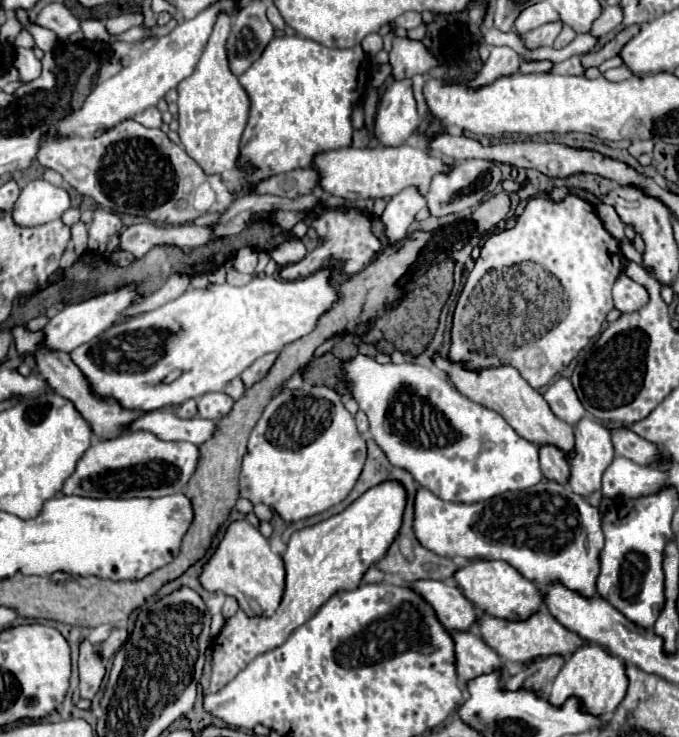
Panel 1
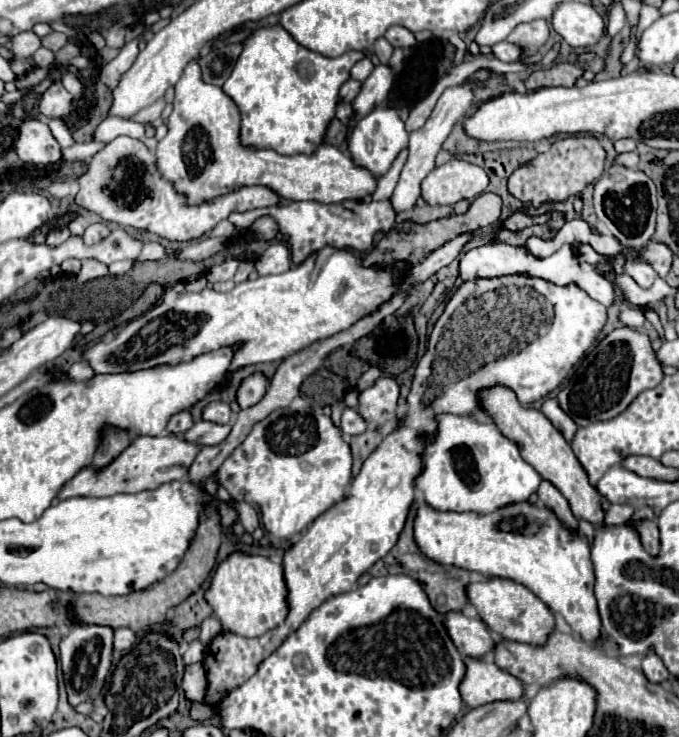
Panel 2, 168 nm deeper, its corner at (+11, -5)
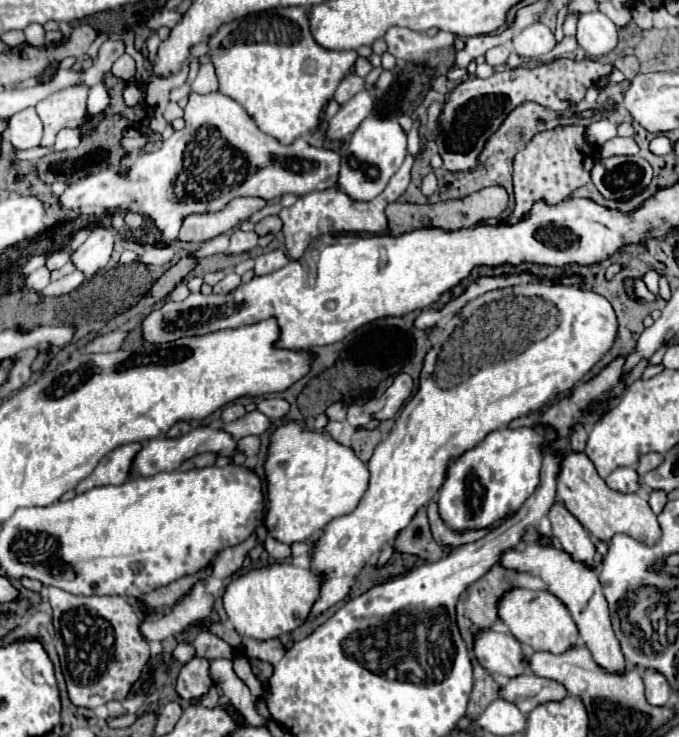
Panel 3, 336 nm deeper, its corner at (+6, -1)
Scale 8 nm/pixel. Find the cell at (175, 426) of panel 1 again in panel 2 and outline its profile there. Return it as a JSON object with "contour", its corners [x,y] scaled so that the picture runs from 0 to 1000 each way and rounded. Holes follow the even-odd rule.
{"contour":[[[293,570],[287,573],[272,589],[270,594],[275,600],[284,600],[284,602],[293,602],[293,605],[311,605],[311,602],[323,602],[334,594],[340,578],[331,575],[331,578],[323,578],[323,575],[314,575],[314,573],[302,573],[302,570]]]}

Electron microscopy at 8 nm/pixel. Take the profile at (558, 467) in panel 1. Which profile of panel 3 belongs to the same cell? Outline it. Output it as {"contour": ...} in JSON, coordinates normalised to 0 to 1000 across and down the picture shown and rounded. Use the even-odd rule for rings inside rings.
{"contour":[[[816,684],[807,703],[813,708],[813,725],[825,733],[828,746],[845,760],[857,763],[863,771],[878,773],[878,741],[860,714],[828,684]]]}

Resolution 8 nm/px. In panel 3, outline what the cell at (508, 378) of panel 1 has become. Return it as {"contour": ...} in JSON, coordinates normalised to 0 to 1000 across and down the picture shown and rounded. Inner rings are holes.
{"contour":[[[839,608],[828,613],[828,638],[822,646],[822,676],[831,681],[837,695],[866,719],[872,727],[878,727],[887,735],[898,735],[904,725],[925,725],[940,735],[948,735],[954,741],[966,738],[972,730],[972,714],[966,706],[966,697],[960,695],[951,676],[943,670],[916,670],[907,665],[898,665],[892,654],[881,646],[875,630],[863,616],[848,616]]]}

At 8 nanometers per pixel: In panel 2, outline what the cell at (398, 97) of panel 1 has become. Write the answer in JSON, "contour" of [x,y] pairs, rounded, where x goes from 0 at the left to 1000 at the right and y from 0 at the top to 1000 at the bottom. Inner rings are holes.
{"contour":[[[564,144],[564,147],[552,147],[546,149],[538,160],[532,160],[520,179],[514,182],[514,206],[517,206],[517,214],[543,228],[549,236],[561,239],[561,236],[570,236],[570,231],[576,228],[579,217],[585,214],[585,209],[599,198],[599,190],[602,190],[602,182],[596,176],[596,168],[594,163],[588,160],[585,149],[582,147],[573,147],[573,144]]]}

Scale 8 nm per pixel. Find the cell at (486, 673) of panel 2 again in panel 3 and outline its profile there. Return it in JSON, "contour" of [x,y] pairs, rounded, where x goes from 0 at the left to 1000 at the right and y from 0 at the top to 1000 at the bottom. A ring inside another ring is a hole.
{"contour":[[[769,915],[754,920],[739,936],[736,944],[745,947],[748,953],[757,953],[766,966],[778,969],[784,966],[789,958],[804,955],[804,953],[825,953],[828,947],[837,944],[834,934],[825,925],[807,923],[807,920],[795,920],[789,915]]]}

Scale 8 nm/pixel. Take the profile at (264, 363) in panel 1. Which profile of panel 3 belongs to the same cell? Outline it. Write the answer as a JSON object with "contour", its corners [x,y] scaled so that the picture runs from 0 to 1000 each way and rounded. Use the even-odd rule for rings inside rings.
{"contour":[[[386,543],[380,548],[380,556],[386,562],[392,562],[395,567],[401,567],[401,570],[412,570],[412,567],[418,567],[424,562],[427,548],[421,543]]]}

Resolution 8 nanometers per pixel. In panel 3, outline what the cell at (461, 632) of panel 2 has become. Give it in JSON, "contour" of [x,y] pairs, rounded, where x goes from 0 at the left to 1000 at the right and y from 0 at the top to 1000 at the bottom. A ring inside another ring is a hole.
{"contour":[[[736,841],[722,853],[704,858],[698,866],[698,890],[704,898],[733,920],[760,920],[772,915],[778,898],[766,871],[754,866],[754,859]]]}

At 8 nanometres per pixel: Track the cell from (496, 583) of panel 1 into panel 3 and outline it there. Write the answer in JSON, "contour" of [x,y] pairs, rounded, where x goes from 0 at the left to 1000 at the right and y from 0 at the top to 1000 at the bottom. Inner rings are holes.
{"contour":[[[760,798],[745,803],[745,809],[733,820],[736,841],[754,855],[754,860],[775,877],[789,885],[813,885],[828,887],[848,877],[851,852],[839,836],[839,828],[810,803],[786,803],[775,798]]]}

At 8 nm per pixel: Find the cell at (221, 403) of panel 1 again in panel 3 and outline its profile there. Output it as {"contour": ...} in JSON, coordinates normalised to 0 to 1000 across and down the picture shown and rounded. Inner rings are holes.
{"contour":[[[336,548],[327,559],[327,573],[345,573],[345,570],[356,567],[359,562],[362,562],[362,556],[356,548]]]}

